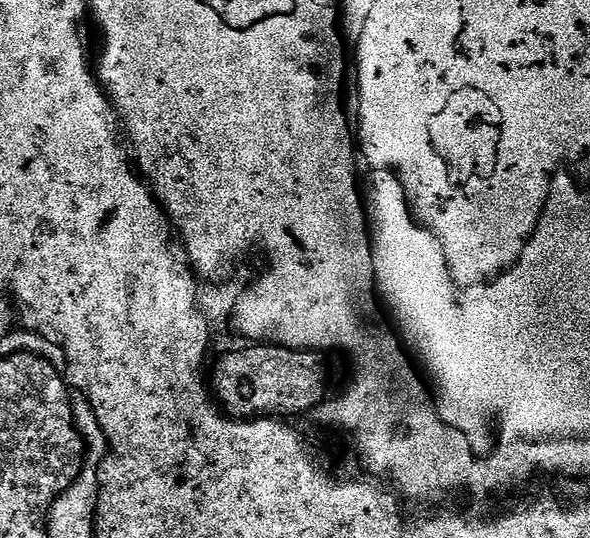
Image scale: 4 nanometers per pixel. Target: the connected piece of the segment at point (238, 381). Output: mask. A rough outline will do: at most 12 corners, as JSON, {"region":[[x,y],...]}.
{"region":[[274,343],[212,374],[229,417],[290,416],[325,401],[319,351]]}

